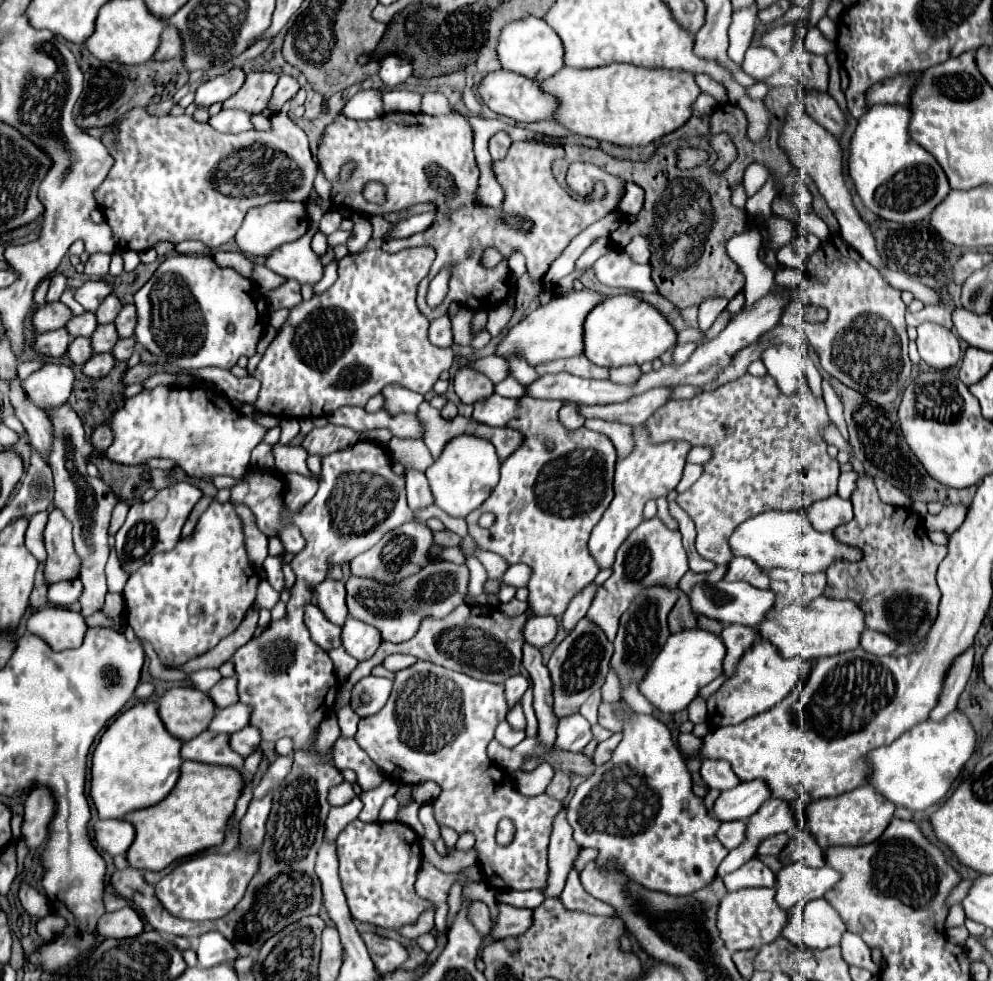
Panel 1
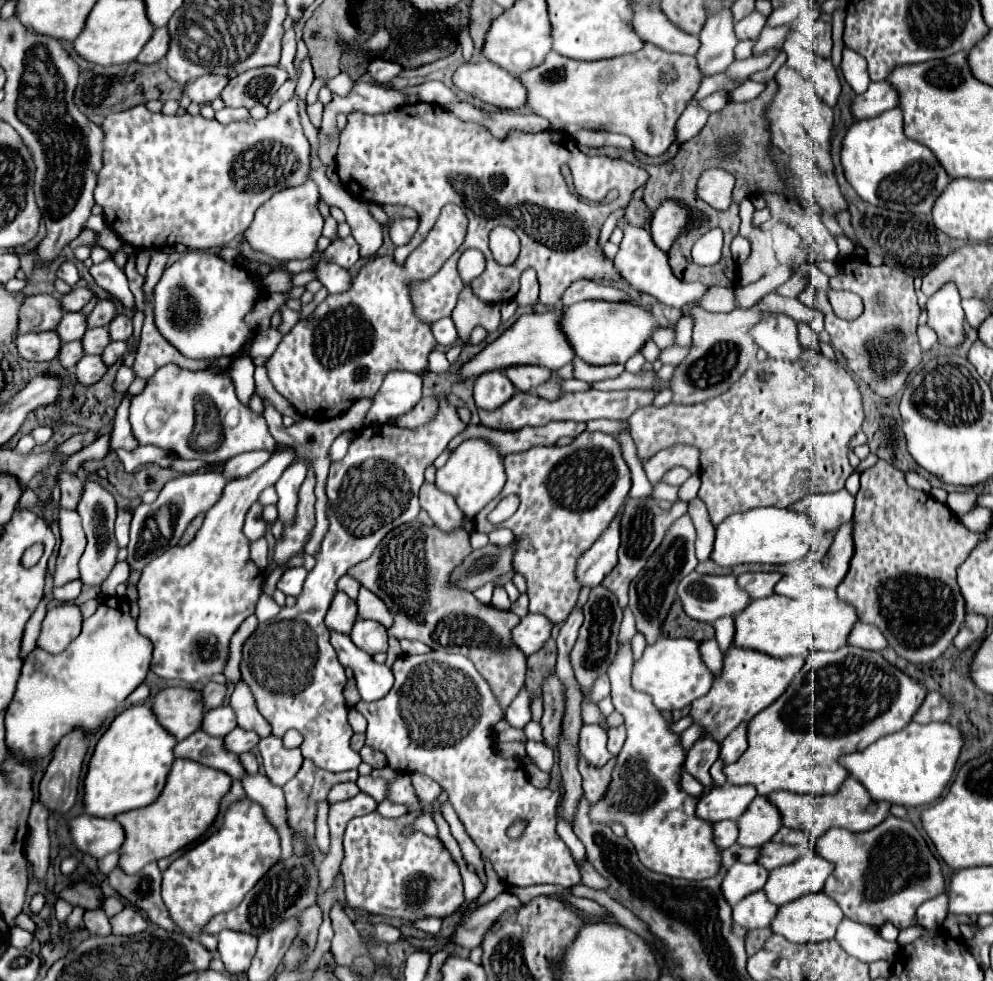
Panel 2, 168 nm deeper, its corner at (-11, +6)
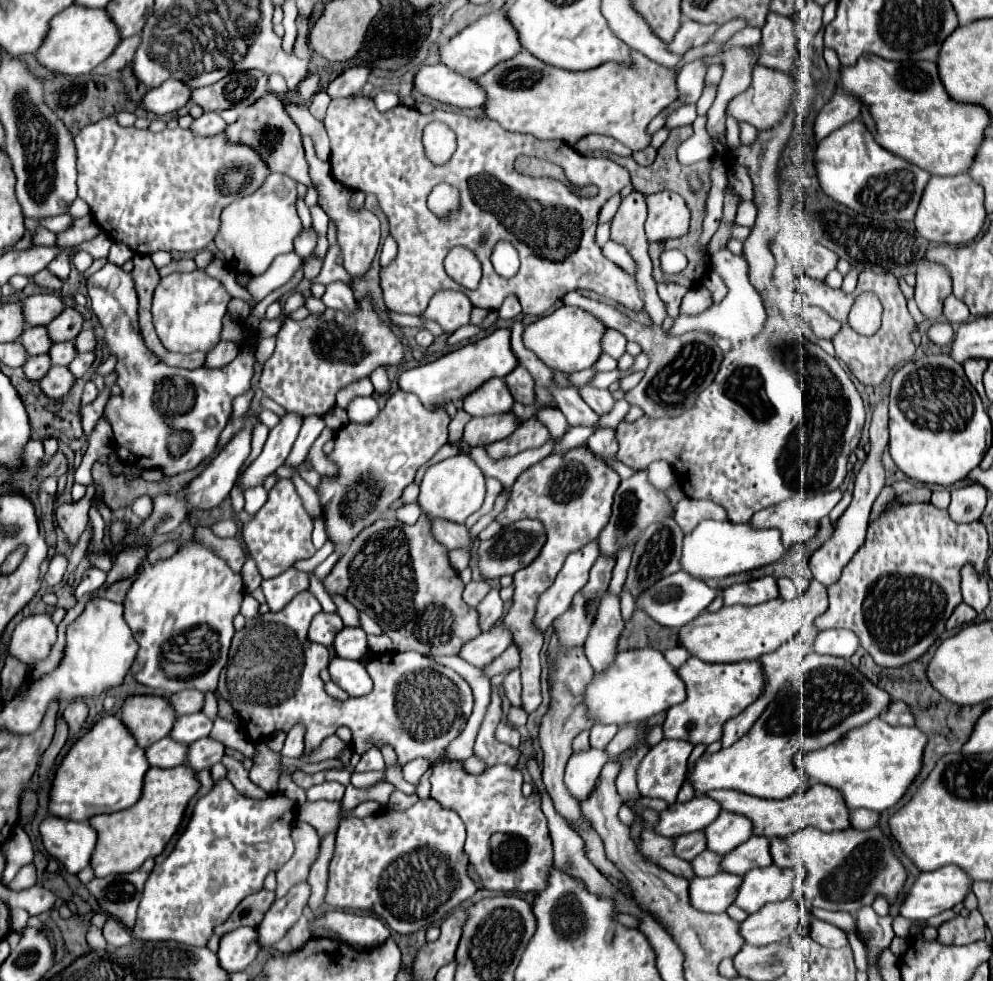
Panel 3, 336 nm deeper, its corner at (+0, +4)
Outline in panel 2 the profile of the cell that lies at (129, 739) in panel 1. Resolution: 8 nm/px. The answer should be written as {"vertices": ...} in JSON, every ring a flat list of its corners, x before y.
{"vertices":[[150,703,124,709,94,747,84,777,84,811,92,817,108,819,156,801,174,761,172,745,176,745,176,739,156,721]]}

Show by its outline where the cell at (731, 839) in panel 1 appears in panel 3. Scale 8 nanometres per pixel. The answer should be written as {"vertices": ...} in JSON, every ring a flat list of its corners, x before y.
{"vertices":[[693,831,693,835,679,835,675,839,675,855,685,861,693,861,705,849,707,849,707,839,703,831]]}

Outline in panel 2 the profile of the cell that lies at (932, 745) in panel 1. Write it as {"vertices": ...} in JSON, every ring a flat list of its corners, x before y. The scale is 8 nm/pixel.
{"vertices":[[910,723,898,733,880,737,864,751,842,755,838,761,844,765,848,775,856,777,866,787,872,801,918,807,934,803,942,795,946,783,952,777,962,743,962,733,948,723]]}

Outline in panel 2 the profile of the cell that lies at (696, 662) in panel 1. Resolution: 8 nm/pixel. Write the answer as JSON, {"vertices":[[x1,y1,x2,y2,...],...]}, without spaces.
{"vertices":[[658,639,654,645,648,645,642,657,634,663,632,687,652,697,658,711,674,711,684,709,698,697,704,697,710,687,714,675,702,663,698,653,700,643,692,639]]}

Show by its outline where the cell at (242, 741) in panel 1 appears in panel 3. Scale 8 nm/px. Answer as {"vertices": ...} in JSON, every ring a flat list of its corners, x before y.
{"vertices":[[205,737,199,739,195,743,189,745,189,755,187,755,187,765,193,771,203,771,203,769,211,769,215,763,221,761,221,757,225,755,225,745]]}

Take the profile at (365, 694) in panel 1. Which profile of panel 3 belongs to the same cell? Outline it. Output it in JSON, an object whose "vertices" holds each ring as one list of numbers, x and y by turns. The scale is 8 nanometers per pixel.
{"vertices":[[333,657,329,663,331,681,345,689,351,697,363,697,373,689,373,681,359,661]]}

